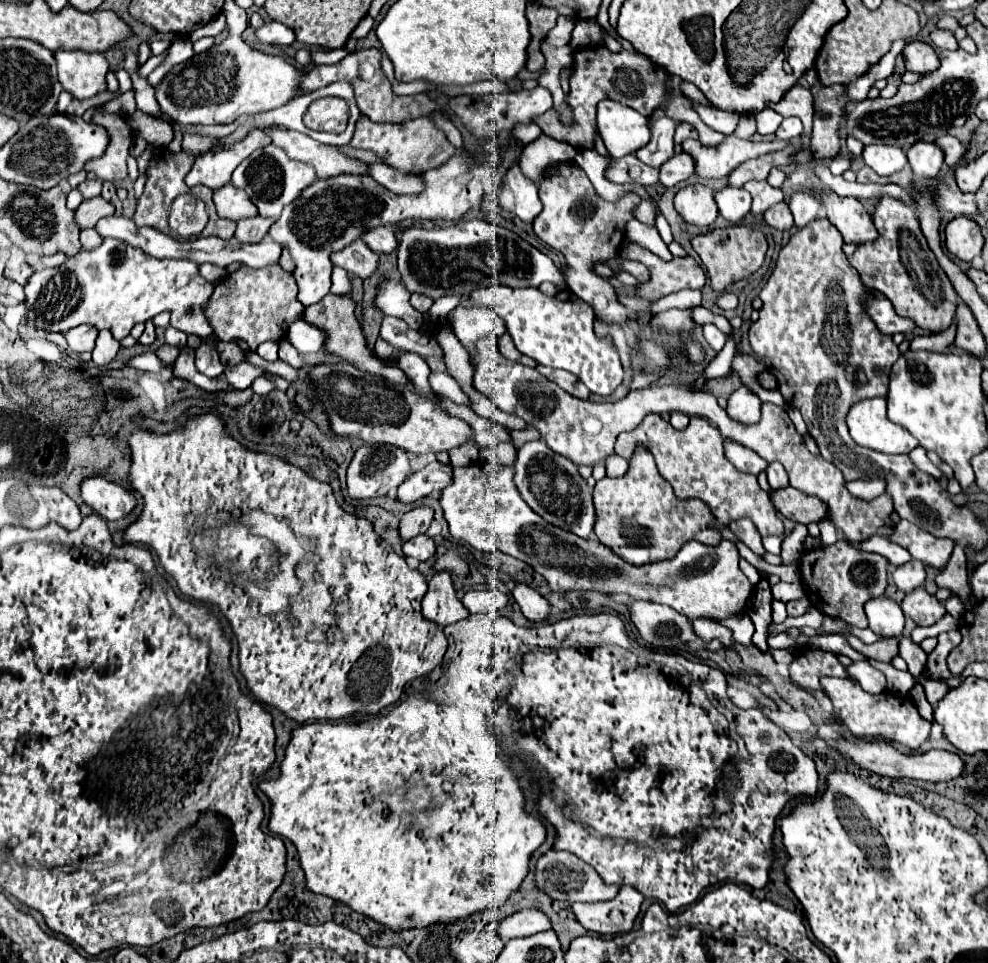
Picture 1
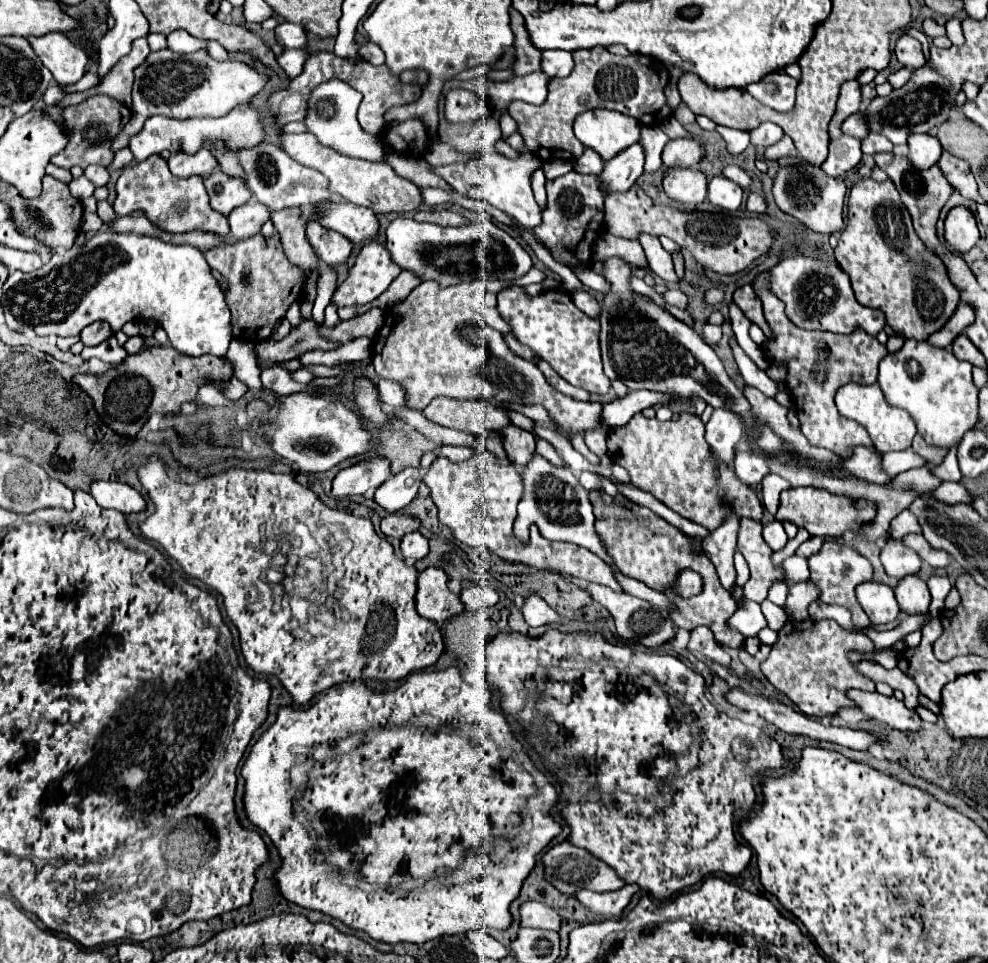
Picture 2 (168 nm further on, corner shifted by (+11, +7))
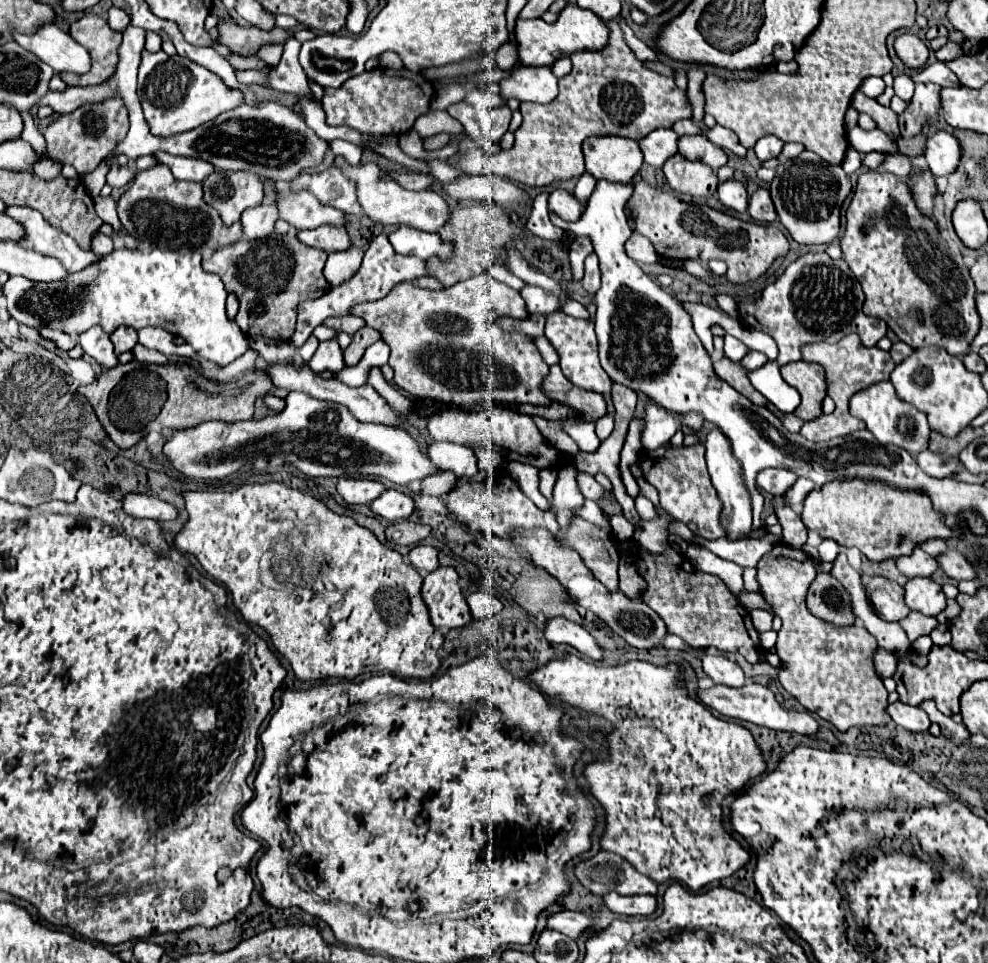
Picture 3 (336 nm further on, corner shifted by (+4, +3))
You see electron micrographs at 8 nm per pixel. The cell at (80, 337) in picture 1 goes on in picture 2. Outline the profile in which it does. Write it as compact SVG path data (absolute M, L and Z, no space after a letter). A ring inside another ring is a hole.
M94 322L94 324L86 326L80 332L82 344L86 344L86 346L98 346L98 344L102 344L104 340L108 340L112 336L114 336L112 328L108 328L108 324L104 324L104 322Z

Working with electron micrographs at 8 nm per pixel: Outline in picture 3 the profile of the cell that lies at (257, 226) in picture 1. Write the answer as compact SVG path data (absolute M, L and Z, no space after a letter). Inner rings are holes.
M263 202L255 208L249 208L241 214L241 226L243 226L243 236L247 240L259 240L265 238L273 232L273 224L277 220L277 206Z

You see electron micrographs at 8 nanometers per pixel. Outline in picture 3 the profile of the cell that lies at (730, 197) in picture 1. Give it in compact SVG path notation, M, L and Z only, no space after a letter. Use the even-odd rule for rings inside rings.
M727 180L727 182L719 182L717 186L717 194L723 206L737 210L737 212L745 212L747 210L747 190L741 182L737 180Z

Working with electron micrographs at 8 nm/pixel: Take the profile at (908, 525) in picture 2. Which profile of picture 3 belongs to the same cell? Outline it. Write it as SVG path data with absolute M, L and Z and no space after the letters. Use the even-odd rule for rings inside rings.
M927 540L927 542L923 542L919 548L921 548L923 552L927 552L927 554L931 554L931 556L937 556L937 554L945 552L949 546L945 544L945 540Z

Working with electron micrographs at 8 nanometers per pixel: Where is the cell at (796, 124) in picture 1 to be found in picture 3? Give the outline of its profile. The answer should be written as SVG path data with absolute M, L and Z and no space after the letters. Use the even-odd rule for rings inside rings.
M767 134L767 136L763 136L763 138L759 138L757 140L757 144L755 144L755 154L757 154L757 158L759 160L771 160L771 158L777 158L779 154L781 154L781 148L783 148L783 140L779 138L779 136L773 136L773 134Z

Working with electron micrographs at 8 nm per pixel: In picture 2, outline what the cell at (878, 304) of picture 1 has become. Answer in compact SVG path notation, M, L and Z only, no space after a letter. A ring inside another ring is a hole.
M788 256L782 258L770 272L772 294L784 302L784 312L792 324L804 330L822 330L848 334L856 328L862 328L870 336L876 336L886 320L880 310L866 308L858 304L848 274L838 266L834 258L816 258L816 256Z

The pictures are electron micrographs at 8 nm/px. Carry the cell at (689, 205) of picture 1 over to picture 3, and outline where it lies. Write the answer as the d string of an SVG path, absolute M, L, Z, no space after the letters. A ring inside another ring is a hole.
M675 154L663 166L665 178L675 192L689 194L689 196L713 196L719 184L717 174L699 162L689 162L683 156Z

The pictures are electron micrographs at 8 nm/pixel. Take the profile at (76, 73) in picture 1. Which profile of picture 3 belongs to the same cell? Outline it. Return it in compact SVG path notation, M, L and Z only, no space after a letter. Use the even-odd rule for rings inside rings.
M43 24L43 28L39 28L39 34L35 32L33 36L17 32L13 36L21 48L39 56L57 74L87 74L91 68L89 52L55 24Z

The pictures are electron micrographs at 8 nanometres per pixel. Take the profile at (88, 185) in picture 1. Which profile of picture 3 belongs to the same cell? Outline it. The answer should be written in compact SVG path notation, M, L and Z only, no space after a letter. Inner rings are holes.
M113 164L111 170L107 172L107 184L111 188L119 188L119 186L125 186L129 180L133 178L131 170L125 168L125 166L119 166L119 164Z

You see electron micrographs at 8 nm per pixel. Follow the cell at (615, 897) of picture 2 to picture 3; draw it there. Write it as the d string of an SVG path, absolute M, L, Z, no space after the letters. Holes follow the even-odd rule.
M609 892L603 896L603 904L621 916L649 916L655 912L657 900L649 894L635 894L635 896L621 896L617 892Z

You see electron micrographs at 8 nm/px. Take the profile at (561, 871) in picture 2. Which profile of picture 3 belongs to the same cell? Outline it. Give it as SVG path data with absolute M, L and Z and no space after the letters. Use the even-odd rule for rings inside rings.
M597 852L593 858L575 864L573 868L577 880L597 896L607 892L619 894L655 894L657 884L639 874L627 860L611 852Z

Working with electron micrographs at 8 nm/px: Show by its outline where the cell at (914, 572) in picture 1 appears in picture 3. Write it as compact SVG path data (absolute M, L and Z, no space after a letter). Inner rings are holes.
M915 548L909 556L901 556L897 558L897 568L901 574L905 574L907 578L915 578L915 576L931 576L937 570L937 560L929 554L925 554L923 550Z

